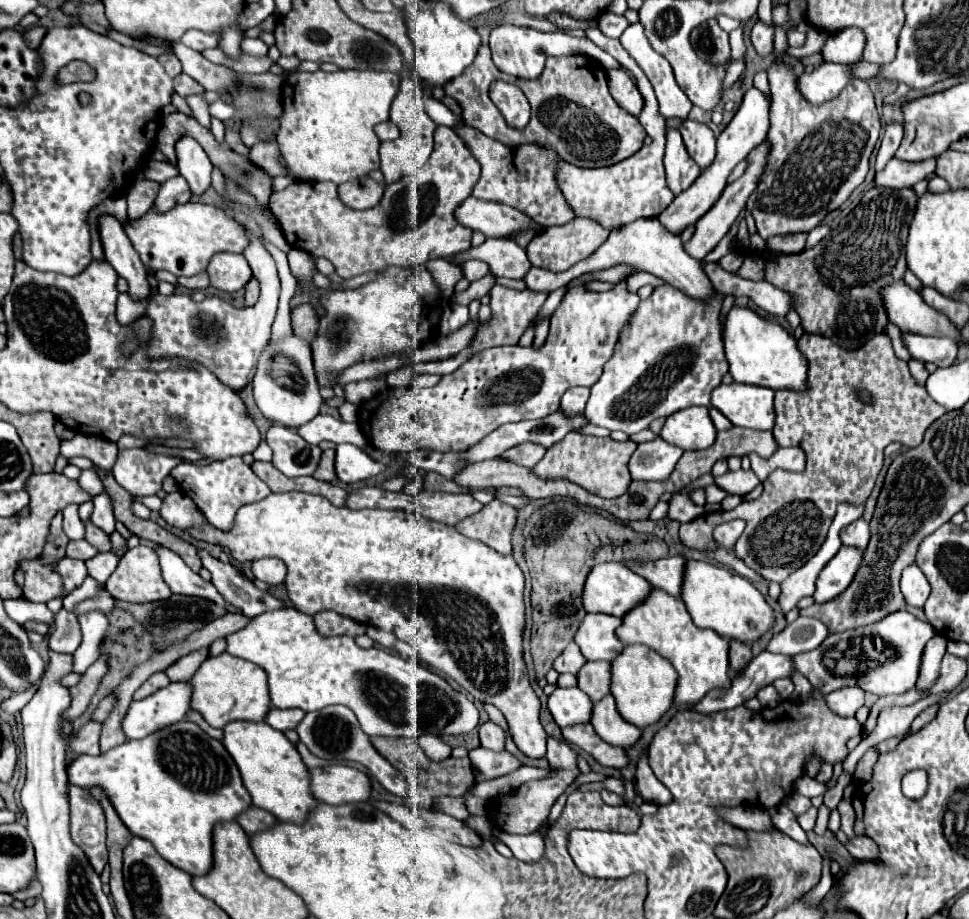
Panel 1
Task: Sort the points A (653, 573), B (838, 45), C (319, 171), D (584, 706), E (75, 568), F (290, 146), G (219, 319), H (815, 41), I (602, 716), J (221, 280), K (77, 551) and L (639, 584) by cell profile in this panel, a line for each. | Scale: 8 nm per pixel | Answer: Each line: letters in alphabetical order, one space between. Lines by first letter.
A
B
C F
D
E
G
H
I
J
K
L

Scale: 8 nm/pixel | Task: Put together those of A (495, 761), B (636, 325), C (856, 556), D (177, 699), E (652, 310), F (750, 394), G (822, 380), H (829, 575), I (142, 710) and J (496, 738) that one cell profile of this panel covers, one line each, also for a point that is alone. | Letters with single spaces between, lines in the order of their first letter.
A
B E
C H
D I
F
G
J

